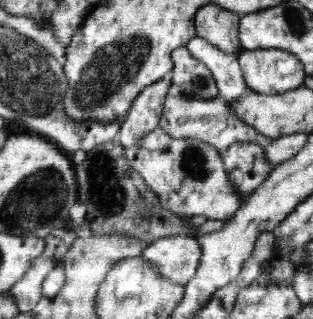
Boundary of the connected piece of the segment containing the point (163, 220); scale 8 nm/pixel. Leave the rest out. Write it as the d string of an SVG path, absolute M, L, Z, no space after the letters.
M118 138L94 146L86 154L85 161L75 168L75 173L78 200L86 205L86 219L90 221L89 235L124 235L148 246L157 239L172 235L188 235L197 239L206 233L222 231L226 224L222 220L208 221L192 231L188 217L178 217L172 210L164 209L145 180L131 168Z

